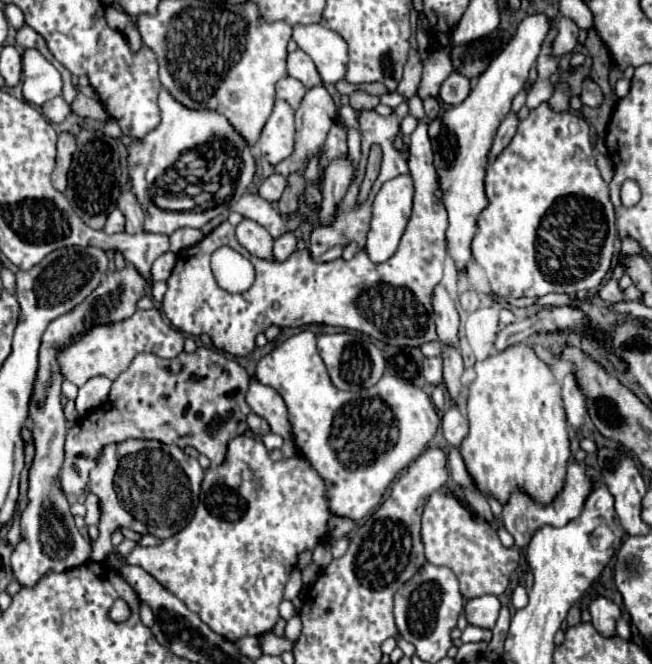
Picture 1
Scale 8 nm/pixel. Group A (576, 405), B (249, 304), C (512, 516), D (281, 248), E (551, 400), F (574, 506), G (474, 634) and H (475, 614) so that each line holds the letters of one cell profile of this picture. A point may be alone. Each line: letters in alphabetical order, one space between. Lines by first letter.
A
B
C F
D
E
G
H

